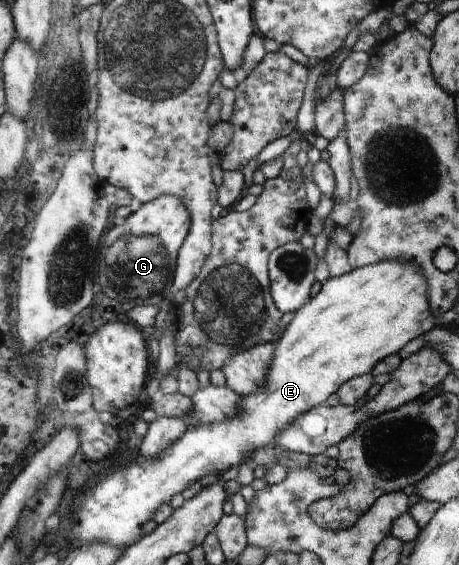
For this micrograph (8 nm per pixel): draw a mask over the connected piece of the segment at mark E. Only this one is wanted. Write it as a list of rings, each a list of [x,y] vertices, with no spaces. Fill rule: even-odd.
[[[387,260],[351,270],[348,274],[343,274],[339,277],[329,277],[322,285],[318,294],[307,301],[306,304],[303,304],[298,312],[295,312],[294,318],[292,318],[291,322],[287,325],[283,334],[276,339],[274,343],[274,360],[272,360],[270,370],[268,370],[268,376],[266,376],[266,386],[264,386],[258,394],[254,394],[254,396],[240,397],[240,412],[238,412],[238,416],[228,418],[228,420],[224,420],[224,422],[214,422],[214,424],[202,423],[202,426],[198,426],[198,428],[188,428],[187,431],[182,434],[180,440],[172,442],[172,444],[166,448],[166,452],[162,452],[162,456],[150,458],[150,460],[148,460],[148,458],[138,458],[138,460],[132,462],[130,466],[126,466],[126,468],[122,468],[122,470],[110,474],[110,476],[104,478],[102,482],[98,482],[98,484],[82,498],[80,510],[78,510],[76,516],[74,516],[74,522],[72,522],[72,528],[70,528],[70,538],[72,538],[72,542],[76,542],[77,546],[81,545],[81,542],[83,544],[90,544],[90,542],[106,542],[106,544],[116,544],[116,546],[120,546],[120,548],[122,548],[122,546],[130,546],[130,542],[132,542],[134,538],[142,536],[142,526],[154,516],[154,512],[156,512],[162,504],[170,502],[174,494],[184,492],[192,482],[201,480],[204,476],[221,476],[222,473],[230,470],[232,466],[242,465],[242,462],[244,462],[256,448],[262,448],[262,446],[276,446],[276,434],[278,434],[282,428],[286,428],[292,420],[298,419],[298,416],[301,416],[304,412],[309,412],[312,408],[324,405],[324,402],[328,400],[328,396],[332,396],[336,390],[340,390],[350,379],[365,375],[366,373],[371,373],[378,361],[384,360],[384,358],[390,356],[390,354],[398,354],[398,350],[400,350],[402,346],[406,346],[412,338],[422,336],[424,332],[432,330],[432,328],[434,328],[434,320],[432,320],[432,314],[430,314],[431,310],[432,306],[429,304],[429,282],[421,272],[421,269],[413,263]]]

